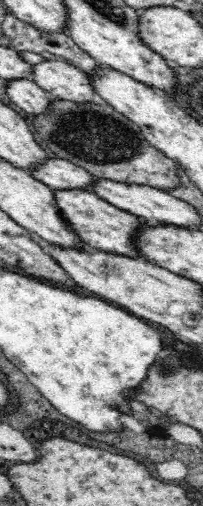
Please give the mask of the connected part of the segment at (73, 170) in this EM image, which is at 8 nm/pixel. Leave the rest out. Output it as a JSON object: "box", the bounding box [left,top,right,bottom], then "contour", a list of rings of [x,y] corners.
{"box":[29,158,97,191],"contour":[[[46,158],[29,174],[51,187],[53,191],[63,189],[82,189],[91,191],[97,178],[82,167],[65,159]]]}

